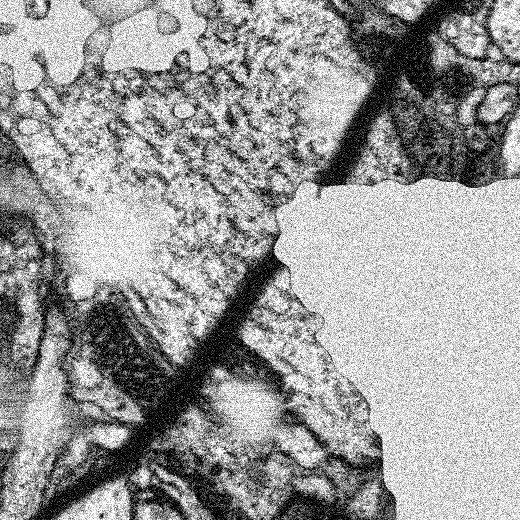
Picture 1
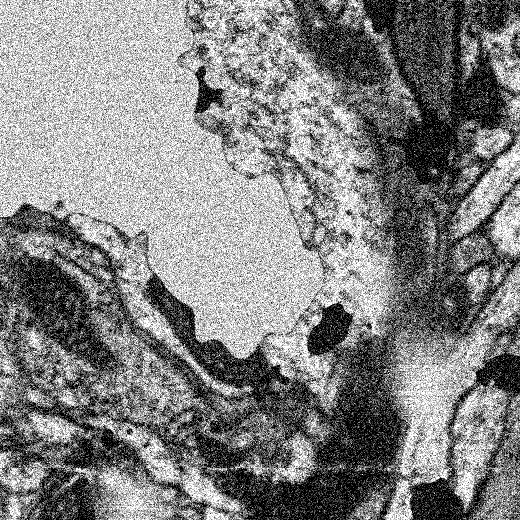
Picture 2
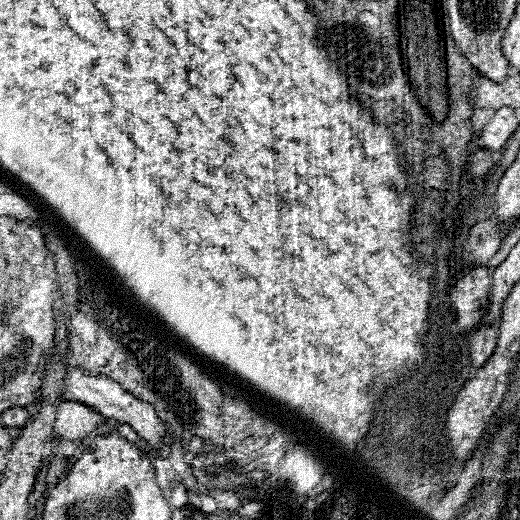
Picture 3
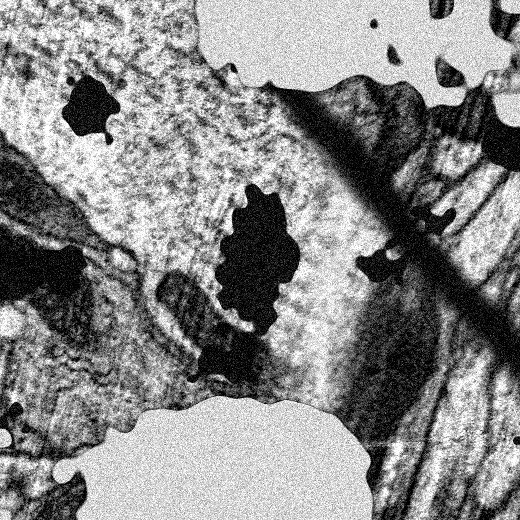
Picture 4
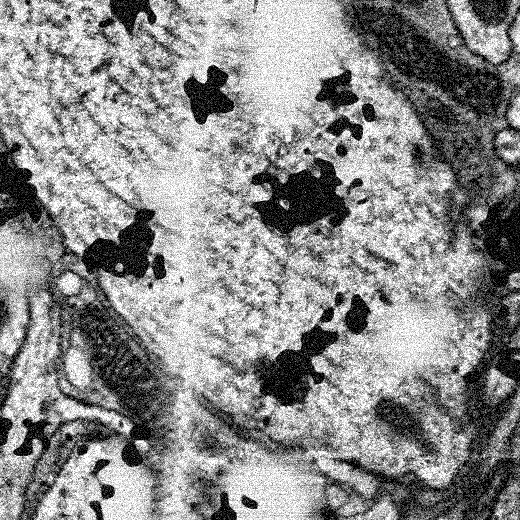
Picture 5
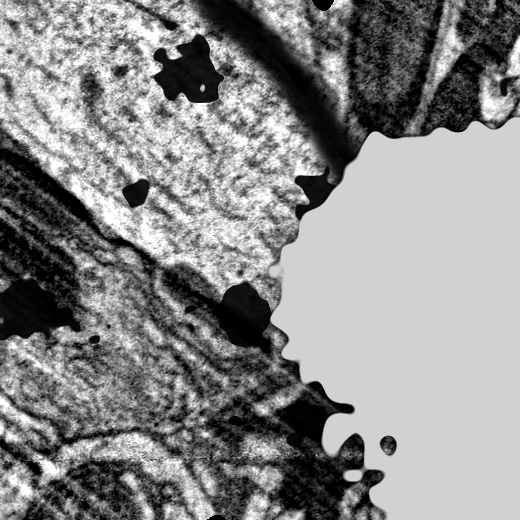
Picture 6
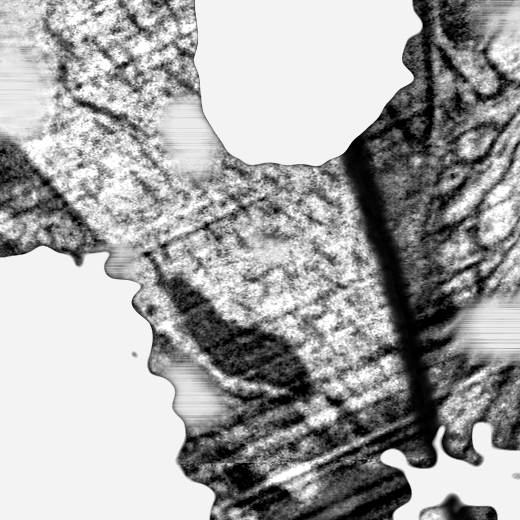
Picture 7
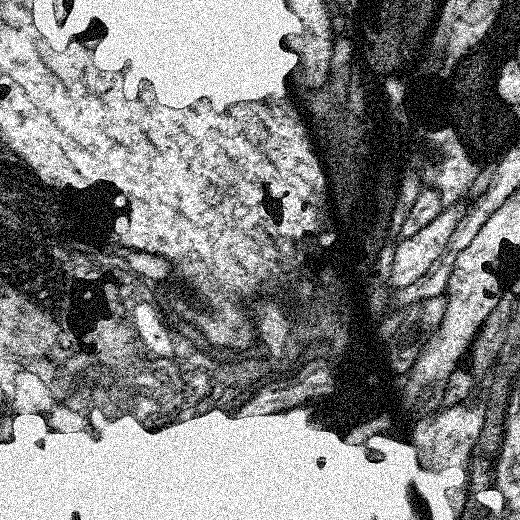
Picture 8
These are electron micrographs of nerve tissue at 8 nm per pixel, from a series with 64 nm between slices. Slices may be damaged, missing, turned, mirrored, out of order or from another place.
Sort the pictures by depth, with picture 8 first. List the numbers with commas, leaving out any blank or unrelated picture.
8, 6, 4, 2, 7, 3, 1, 5

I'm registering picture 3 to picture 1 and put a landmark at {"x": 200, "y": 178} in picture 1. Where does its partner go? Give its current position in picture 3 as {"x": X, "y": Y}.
{"x": 162, "y": 175}

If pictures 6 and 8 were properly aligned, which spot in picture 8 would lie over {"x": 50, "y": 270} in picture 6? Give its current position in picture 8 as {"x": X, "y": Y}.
{"x": 50, "y": 275}

